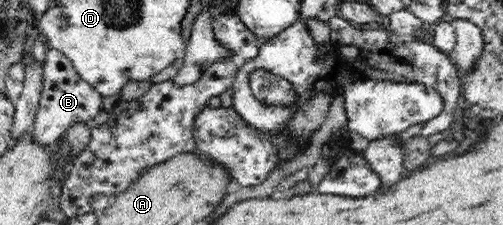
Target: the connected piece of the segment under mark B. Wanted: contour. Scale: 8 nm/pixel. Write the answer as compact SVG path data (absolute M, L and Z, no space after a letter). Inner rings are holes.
M47 47L43 53L41 71L44 90L40 93L33 126L27 137L37 148L47 148L57 137L63 137L75 124L86 123L91 118L95 118L102 111L103 106L102 96L82 80L71 59L63 52Z

